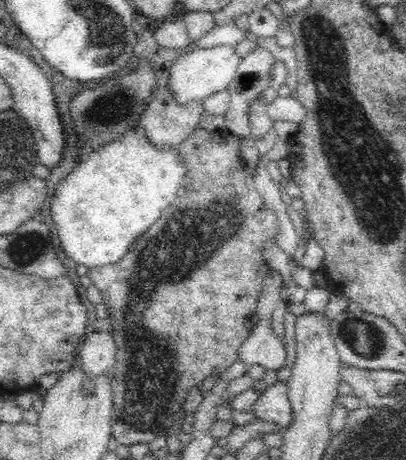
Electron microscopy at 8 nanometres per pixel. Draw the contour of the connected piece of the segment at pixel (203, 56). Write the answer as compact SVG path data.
M218 45L212 48L198 48L195 51L185 50L174 61L168 85L176 92L176 100L187 102L190 100L203 101L211 93L227 89L228 84L239 71L243 57L238 53L236 45Z

